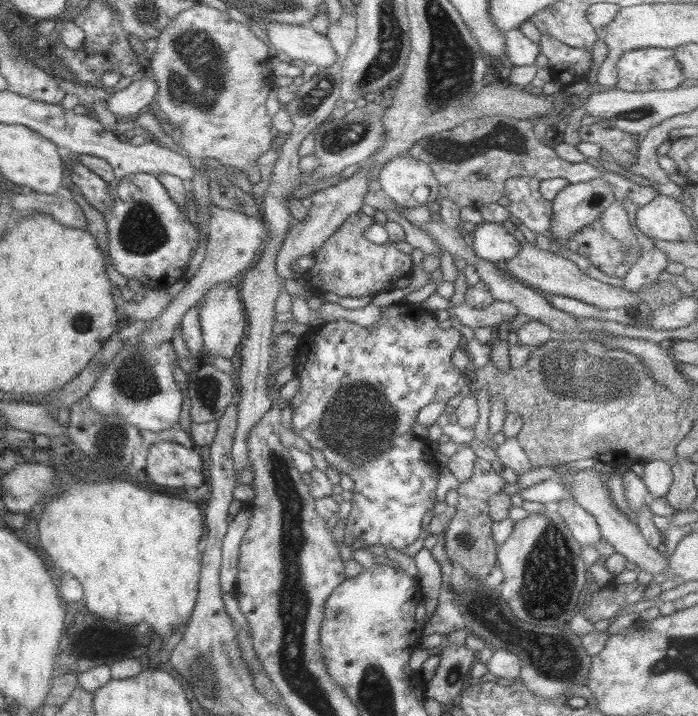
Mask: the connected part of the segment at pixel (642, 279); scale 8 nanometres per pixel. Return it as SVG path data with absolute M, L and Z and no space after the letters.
M655 247L648 252L642 251L637 262L622 279L622 288L636 292L640 287L658 281L658 275L669 264L667 255Z

